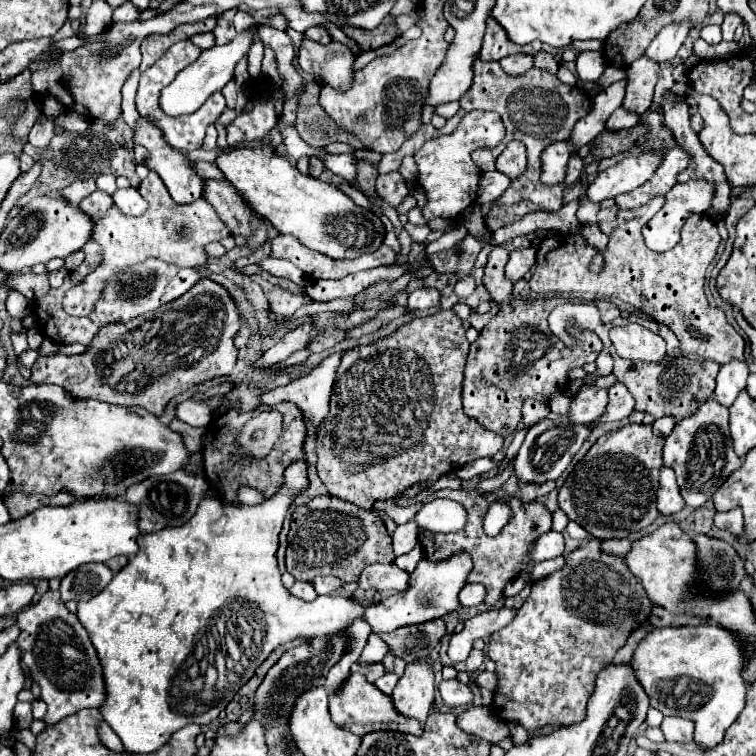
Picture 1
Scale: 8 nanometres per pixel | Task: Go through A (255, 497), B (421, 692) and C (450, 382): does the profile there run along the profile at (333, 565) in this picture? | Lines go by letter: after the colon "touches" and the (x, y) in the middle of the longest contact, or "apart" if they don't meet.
A: apart
B: apart
C: touches (349, 501)

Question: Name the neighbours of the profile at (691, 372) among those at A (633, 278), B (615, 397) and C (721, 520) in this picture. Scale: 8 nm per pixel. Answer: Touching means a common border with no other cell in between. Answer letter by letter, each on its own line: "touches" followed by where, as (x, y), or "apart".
A: touches (702, 357)
B: touches (630, 393)
C: apart

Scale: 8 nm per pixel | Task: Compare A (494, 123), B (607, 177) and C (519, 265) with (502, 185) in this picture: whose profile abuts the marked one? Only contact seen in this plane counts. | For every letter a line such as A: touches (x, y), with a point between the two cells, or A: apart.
A: touches (477, 186)
B: apart
C: apart

